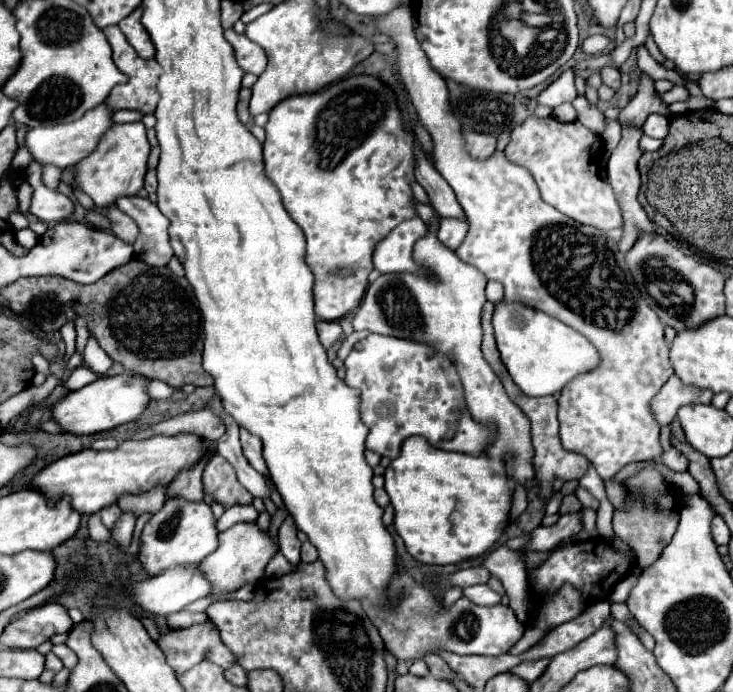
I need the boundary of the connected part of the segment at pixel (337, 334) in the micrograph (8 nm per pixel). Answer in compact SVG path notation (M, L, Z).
M317 322L317 334L323 348L331 348L341 338L341 326L337 322Z

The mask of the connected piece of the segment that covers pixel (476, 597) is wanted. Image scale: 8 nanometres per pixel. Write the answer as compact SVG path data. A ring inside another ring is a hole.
M487 584L467 586L467 588L463 588L463 596L471 598L471 602L483 604L483 606L491 606L491 604L500 603L500 595L490 589Z

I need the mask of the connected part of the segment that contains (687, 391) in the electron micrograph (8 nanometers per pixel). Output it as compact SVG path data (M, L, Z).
M671 376L667 380L667 384L655 394L655 398L651 400L651 412L653 412L653 418L657 420L659 426L667 426L679 406L687 406L687 404L709 404L713 398L711 390L699 390L699 388L693 388L693 386L687 386L683 382L679 382L679 378Z

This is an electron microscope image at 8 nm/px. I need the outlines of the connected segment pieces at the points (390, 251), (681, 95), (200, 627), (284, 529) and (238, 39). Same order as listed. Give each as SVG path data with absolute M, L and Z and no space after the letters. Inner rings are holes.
M415 216L409 220L403 220L399 226L387 234L387 238L379 240L373 252L373 264L381 274L391 274L391 272L413 272L413 274L423 274L423 268L415 266L413 260L413 244L427 232L425 222Z
M673 86L669 92L659 94L659 98L663 102L667 102L667 104L671 104L671 102L685 102L685 100L689 100L689 92L687 92L685 86Z
M207 620L207 622L199 622L199 624L191 624L189 628L169 630L169 632L165 632L165 634L159 636L157 646L159 646L161 652L165 654L167 664L169 664L177 674L187 672L189 668L197 666L197 664L203 662L203 660L209 660L209 662L221 666L223 670L227 670L227 668L231 668L233 664L237 664L237 658L235 658L233 652L223 644L217 626L215 626L211 620Z
M287 516L279 528L279 550L291 564L299 564L299 548L301 542L297 538L297 528L291 516Z
M233 28L225 30L225 38L235 48L237 62L245 72L251 72L251 74L259 76L265 70L267 56L265 56L265 50L261 50L259 44L251 42L245 34L237 34Z

